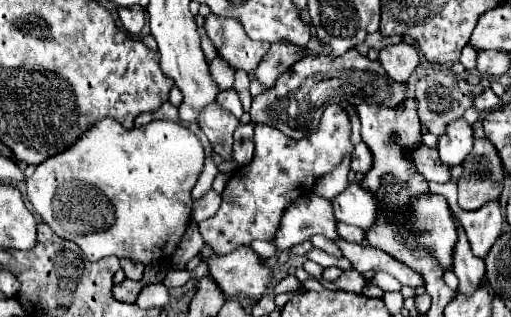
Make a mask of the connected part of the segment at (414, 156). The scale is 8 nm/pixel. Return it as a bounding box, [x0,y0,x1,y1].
[407,143,451,183]

